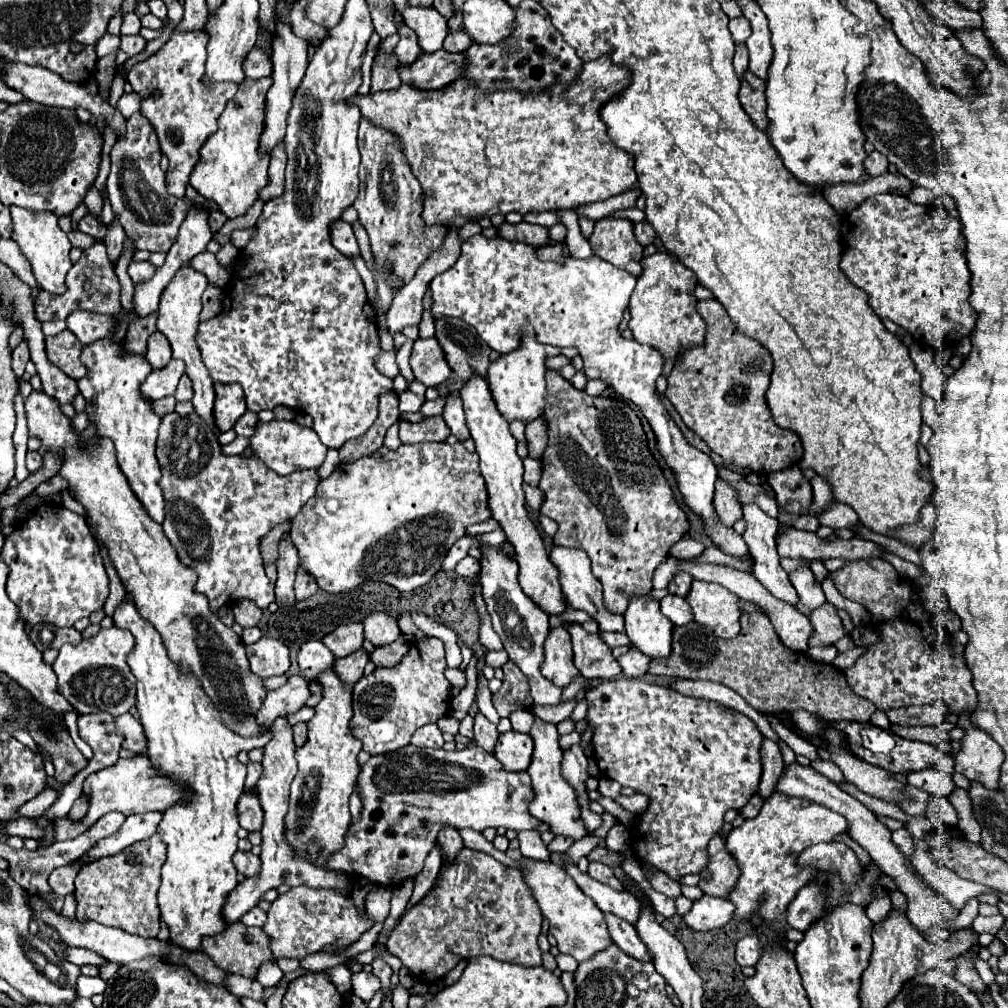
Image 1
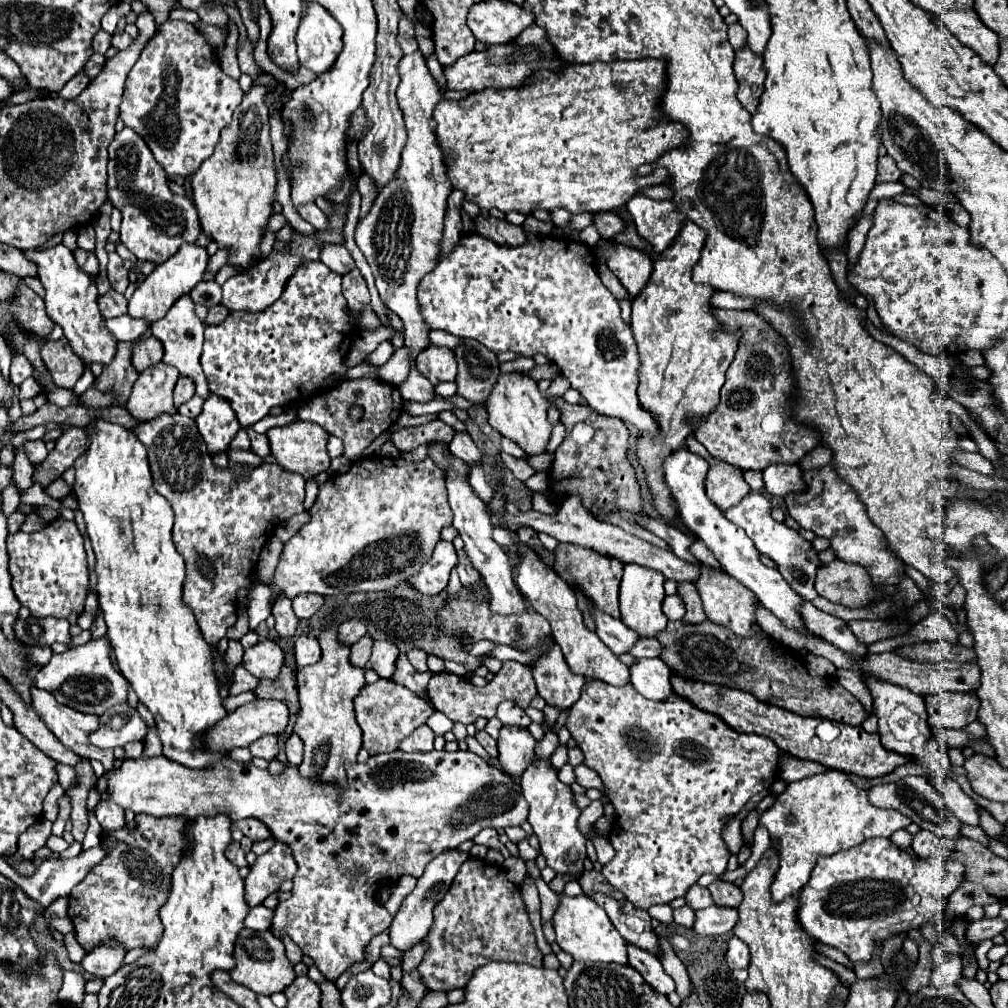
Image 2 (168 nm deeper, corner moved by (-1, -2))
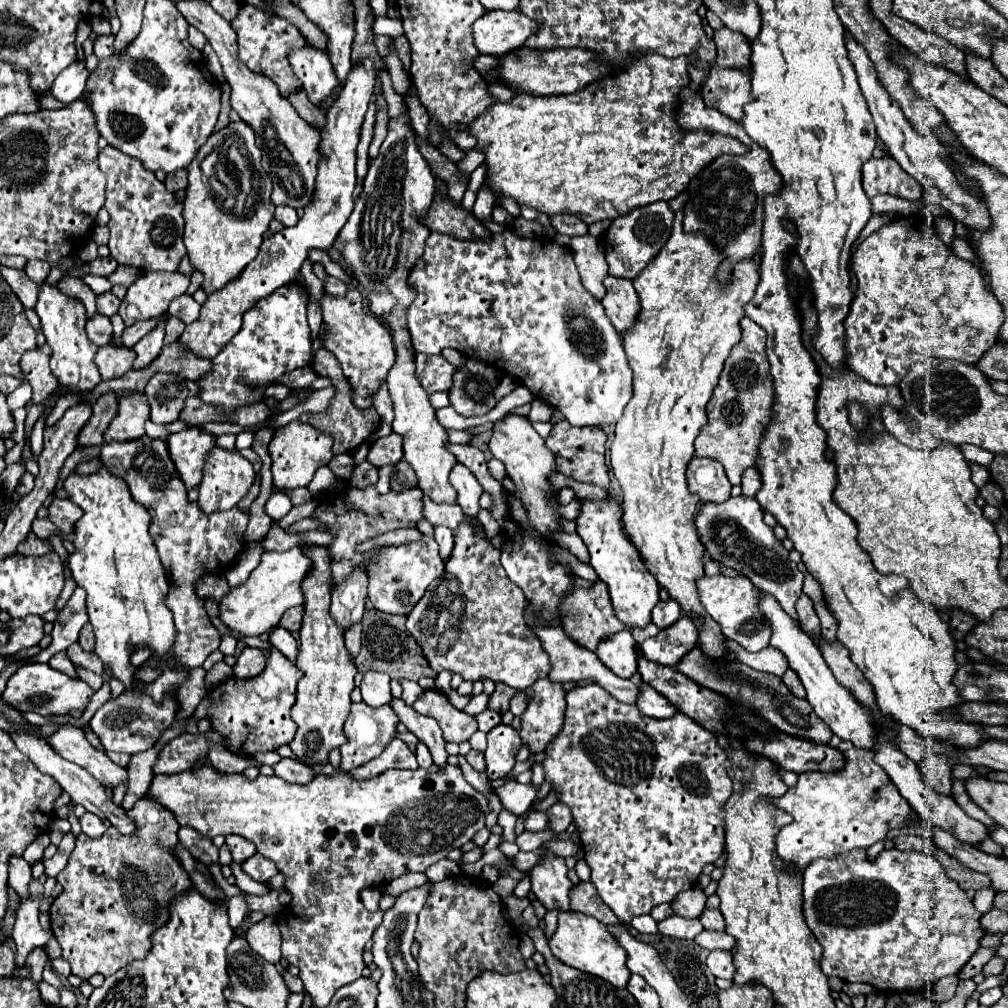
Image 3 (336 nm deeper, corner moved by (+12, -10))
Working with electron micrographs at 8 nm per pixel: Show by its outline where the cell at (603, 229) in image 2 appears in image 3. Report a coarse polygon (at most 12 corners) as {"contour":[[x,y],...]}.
{"contour":[[562,214],[552,218],[558,234],[586,236],[588,224]]}

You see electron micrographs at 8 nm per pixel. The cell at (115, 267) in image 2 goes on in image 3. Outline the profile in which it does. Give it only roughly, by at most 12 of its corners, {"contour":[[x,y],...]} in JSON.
{"contour":[[112,292],[98,296],[98,312],[112,316],[118,312],[120,298]]}

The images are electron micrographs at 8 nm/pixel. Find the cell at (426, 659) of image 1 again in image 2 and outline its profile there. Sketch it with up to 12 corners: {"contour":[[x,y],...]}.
{"contour":[[377,680],[355,698],[363,748],[397,750],[433,714],[397,682]]}

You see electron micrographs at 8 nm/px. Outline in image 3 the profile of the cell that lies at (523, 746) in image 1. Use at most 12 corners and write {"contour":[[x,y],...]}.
{"contour":[[512,726],[488,732],[486,774],[504,778],[522,746]]}

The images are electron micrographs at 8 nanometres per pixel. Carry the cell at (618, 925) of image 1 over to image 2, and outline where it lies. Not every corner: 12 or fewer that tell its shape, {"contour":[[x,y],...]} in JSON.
{"contour":[[629,946],[629,964],[657,990],[669,996],[675,982],[657,956]]}

